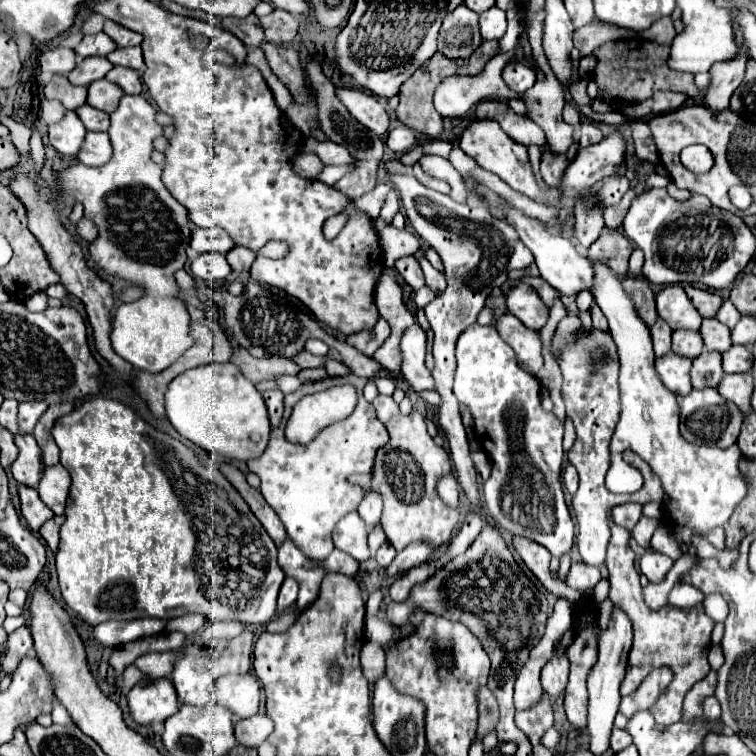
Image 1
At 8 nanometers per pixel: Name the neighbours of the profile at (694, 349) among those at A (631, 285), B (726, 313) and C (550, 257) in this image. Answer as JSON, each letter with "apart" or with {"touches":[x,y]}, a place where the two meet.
{"A":"apart","B":"apart","C":"apart"}

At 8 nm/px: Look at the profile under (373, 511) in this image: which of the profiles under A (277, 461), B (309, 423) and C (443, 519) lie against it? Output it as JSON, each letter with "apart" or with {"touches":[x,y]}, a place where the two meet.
{"A":{"touches":[361,501]},"B":"apart","C":{"touches":[382,501]}}

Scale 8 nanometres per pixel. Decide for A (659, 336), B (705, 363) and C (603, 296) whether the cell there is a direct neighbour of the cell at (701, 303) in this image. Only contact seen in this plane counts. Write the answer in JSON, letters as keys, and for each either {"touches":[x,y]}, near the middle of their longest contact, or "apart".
{"A":"apart","B":"apart","C":"apart"}

